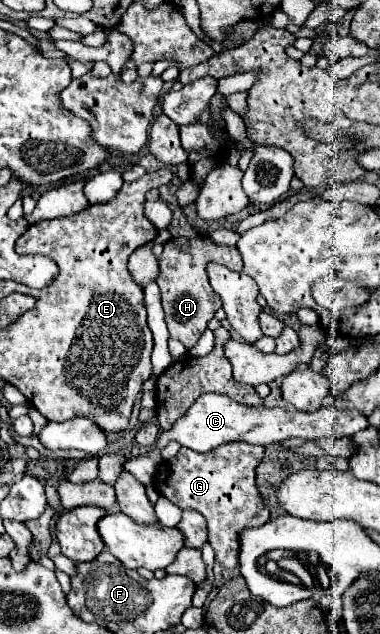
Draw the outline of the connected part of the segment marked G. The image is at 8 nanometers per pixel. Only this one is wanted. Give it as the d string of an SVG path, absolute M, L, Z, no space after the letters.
M229 442L207 454L197 454L195 450L183 446L177 456L163 466L159 480L155 480L161 496L169 498L181 510L193 508L205 516L215 560L229 570L237 566L239 532L251 526L261 526L271 516L255 486L255 468L261 458L263 446L253 446L247 442Z

